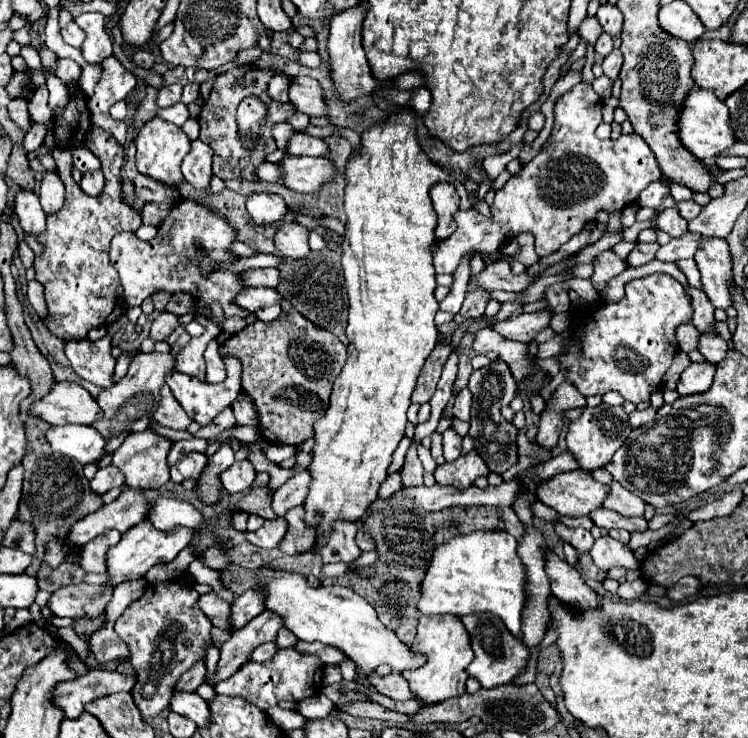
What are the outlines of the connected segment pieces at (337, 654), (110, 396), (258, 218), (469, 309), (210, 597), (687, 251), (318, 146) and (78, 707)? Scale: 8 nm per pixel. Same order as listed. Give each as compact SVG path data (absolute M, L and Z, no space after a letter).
M297 640L295 650L301 650L303 654L315 654L325 664L341 664L343 660L347 660L345 654L341 654L341 650L337 650L333 646L325 646L321 642L301 642L301 640Z
M139 352L133 362L129 364L129 372L109 390L103 390L97 396L97 404L103 410L103 422L93 422L91 426L95 426L107 440L109 440L109 454L121 446L121 442L133 434L133 432L143 432L147 430L149 422L151 422L151 414L157 408L157 398L161 396L159 390L165 384L165 374L169 374L169 370L173 368L175 358L171 354L159 354L159 352L151 352L151 354L143 354Z
M251 194L247 200L247 212L251 218L261 226L271 226L283 222L283 218L289 214L287 202L279 194Z
M477 290L477 292L467 294L467 296L465 296L465 302L463 302L463 308L461 308L459 314L461 314L463 318L481 316L489 298L491 298L491 296L489 296L485 290Z
M215 592L203 594L199 598L199 608L211 618L213 626L229 632L229 604L225 600L221 600Z
M685 232L681 238L673 238L669 244L661 246L657 252L657 260L675 262L675 260L683 260L683 258L693 258L701 238L703 238L701 234Z
M297 133L294 138L289 140L287 150L293 156L327 156L329 154L329 144L323 138Z
M89 670L85 676L59 682L53 690L53 704L63 710L65 718L77 720L85 712L85 704L115 692L129 692L133 684L133 676L125 676L119 672Z

